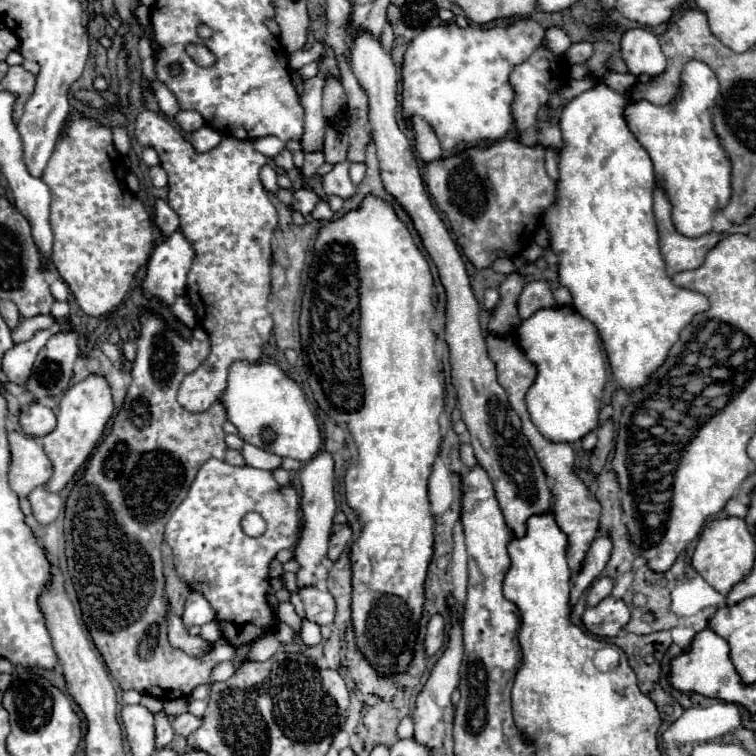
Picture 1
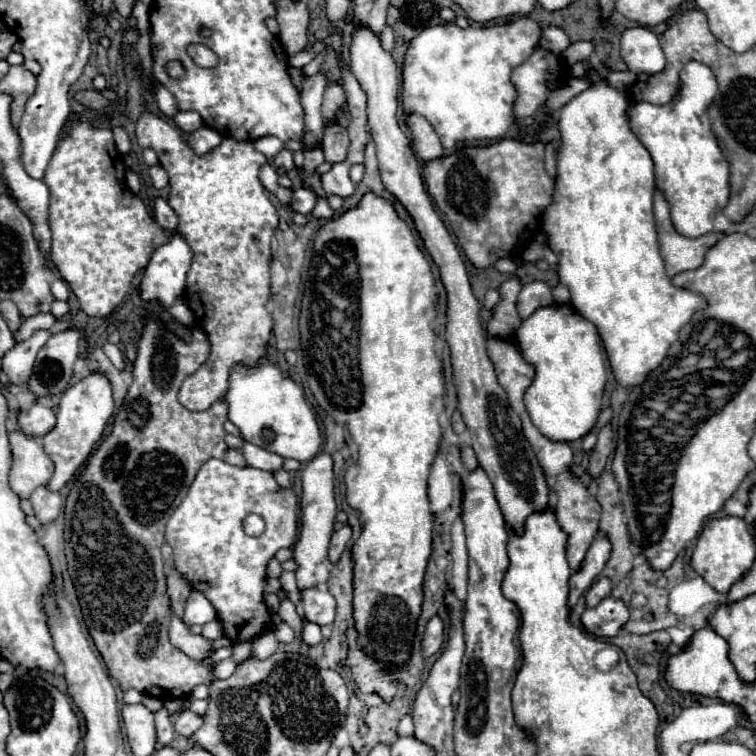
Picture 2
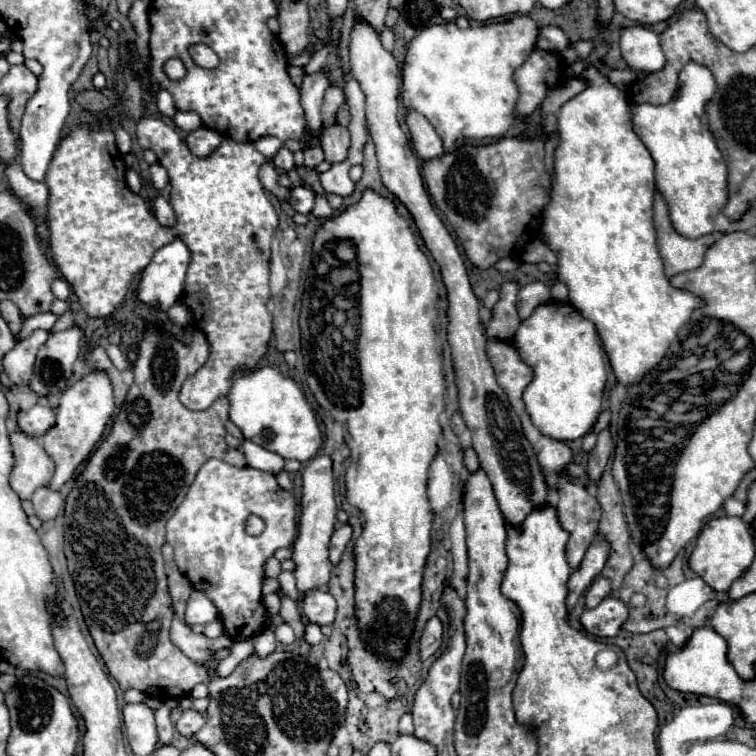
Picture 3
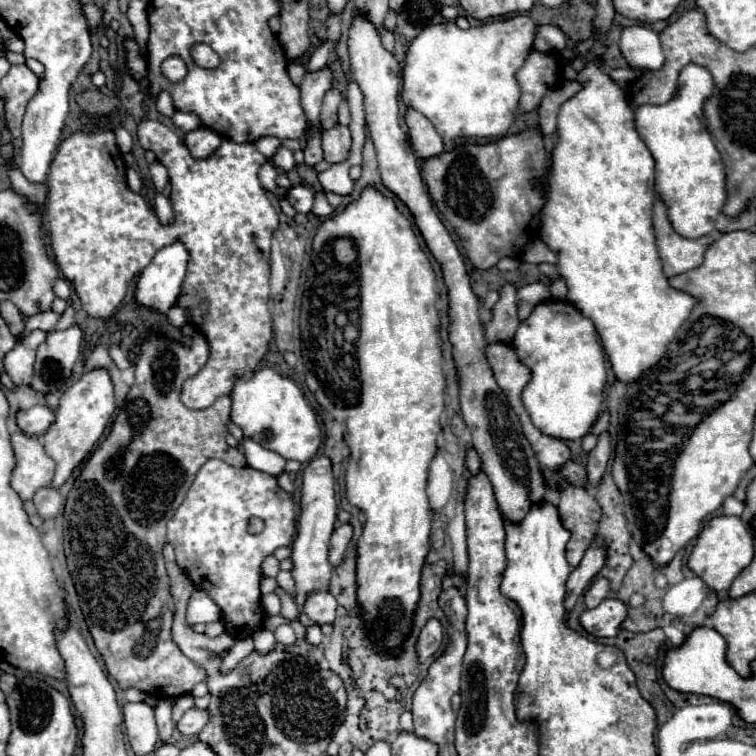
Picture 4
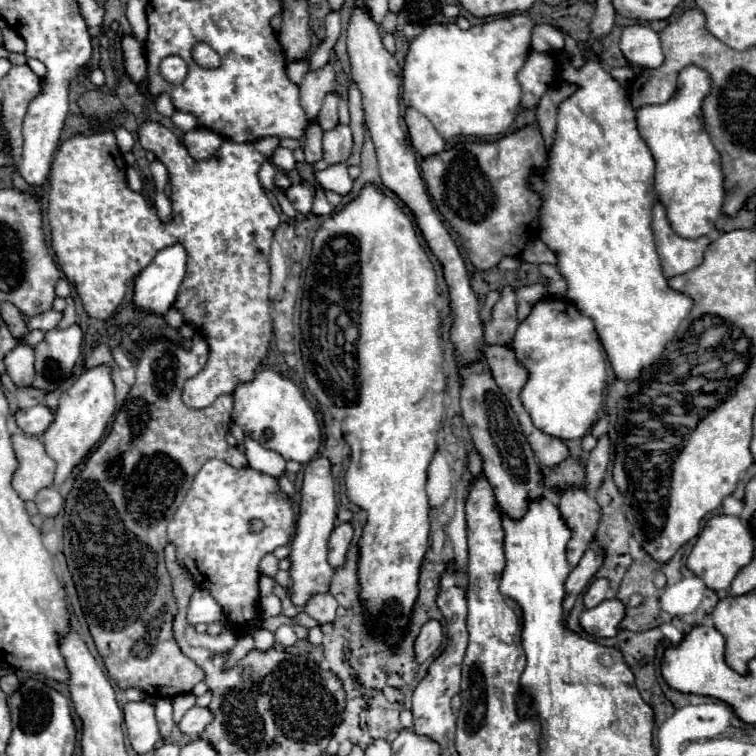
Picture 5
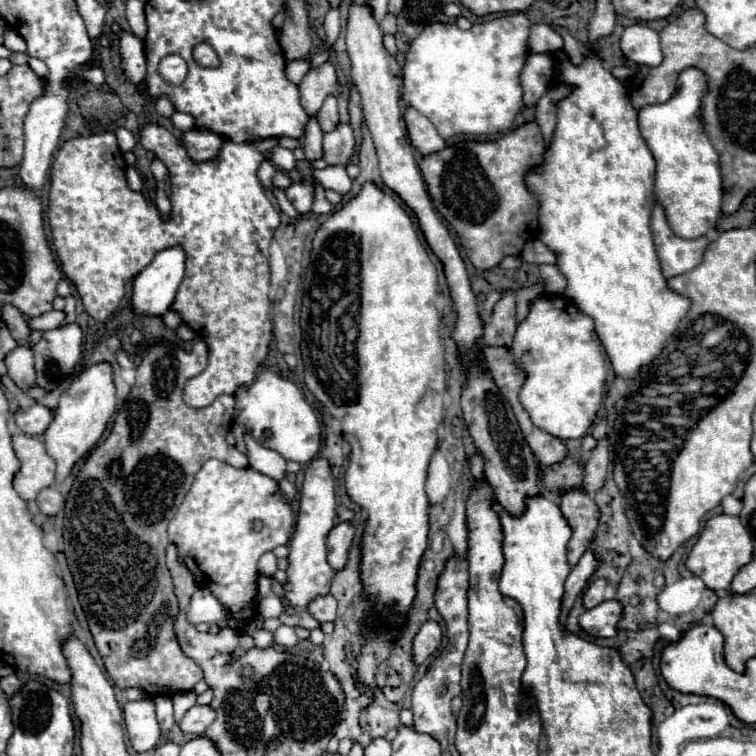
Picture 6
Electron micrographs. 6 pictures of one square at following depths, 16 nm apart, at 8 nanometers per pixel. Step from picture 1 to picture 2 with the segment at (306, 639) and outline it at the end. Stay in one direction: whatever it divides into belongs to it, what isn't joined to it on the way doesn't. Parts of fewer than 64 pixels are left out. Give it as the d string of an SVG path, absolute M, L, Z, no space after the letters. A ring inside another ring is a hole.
M304 622L304 634L302 634L302 640L310 646L314 644L320 644L322 642L322 632L320 632L320 626L318 624L312 624L312 622Z

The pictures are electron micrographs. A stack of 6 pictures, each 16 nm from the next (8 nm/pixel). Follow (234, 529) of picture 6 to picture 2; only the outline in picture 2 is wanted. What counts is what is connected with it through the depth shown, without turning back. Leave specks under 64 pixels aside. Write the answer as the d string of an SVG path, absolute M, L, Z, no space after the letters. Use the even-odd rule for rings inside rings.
M212 458L212 460L208 460L208 462L198 470L196 480L192 482L192 486L190 486L190 490L188 490L184 502L176 508L176 512L172 514L172 518L170 518L168 524L166 524L166 542L168 542L168 544L172 546L172 550L174 550L174 562L176 562L176 568L178 568L180 574L190 582L192 588L196 588L196 590L200 590L200 592L204 592L204 594L208 596L208 600L210 600L210 602L214 604L214 608L218 610L218 620L220 620L222 626L224 626L224 634L226 634L232 642L252 640L254 636L262 634L262 632L268 628L270 612L268 612L268 608L266 608L266 604L264 604L264 596L262 596L262 592L264 592L264 584L266 584L266 562L276 554L276 550L280 550L280 548L290 548L290 546L296 542L296 538L298 538L298 514L296 514L296 506L298 506L298 502L296 502L296 494L294 494L292 490L280 488L278 482L274 480L274 476L272 476L270 472L256 470L256 468L252 468L252 466L238 468L238 466L230 466L230 464L222 462L222 460ZM250 512L258 512L258 514L266 520L266 530L264 530L258 538L252 538L252 536L248 536L248 534L244 532L244 518L246 518Z

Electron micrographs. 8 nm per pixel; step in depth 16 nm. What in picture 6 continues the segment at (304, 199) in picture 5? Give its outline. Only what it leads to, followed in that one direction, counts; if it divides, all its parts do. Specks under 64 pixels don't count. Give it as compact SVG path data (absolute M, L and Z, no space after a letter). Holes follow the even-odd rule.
M292 182L286 188L286 196L292 202L292 206L300 212L300 214L308 214L312 208L312 200L314 200L314 188L308 182Z

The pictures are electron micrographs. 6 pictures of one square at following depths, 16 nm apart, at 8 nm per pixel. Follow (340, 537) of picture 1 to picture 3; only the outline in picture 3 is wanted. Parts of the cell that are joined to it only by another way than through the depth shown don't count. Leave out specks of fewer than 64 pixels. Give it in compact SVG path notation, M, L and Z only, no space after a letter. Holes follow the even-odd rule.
M342 524L334 530L332 534L332 540L330 540L330 562L336 566L340 560L342 560L342 554L348 546L352 538L352 526L350 524Z

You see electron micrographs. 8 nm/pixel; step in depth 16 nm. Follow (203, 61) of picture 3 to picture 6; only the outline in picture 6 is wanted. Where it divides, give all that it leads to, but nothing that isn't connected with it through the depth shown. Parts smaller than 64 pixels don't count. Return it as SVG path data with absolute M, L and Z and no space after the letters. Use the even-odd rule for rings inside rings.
M200 43L194 47L193 57L198 64L204 67L216 67L220 64L217 54L206 43Z

